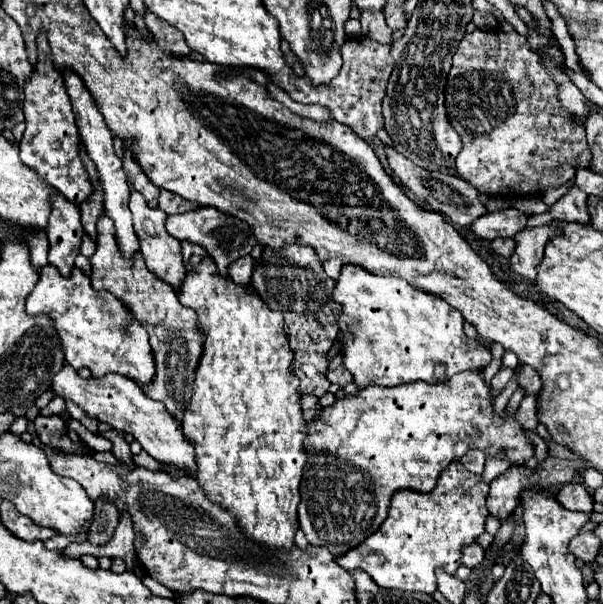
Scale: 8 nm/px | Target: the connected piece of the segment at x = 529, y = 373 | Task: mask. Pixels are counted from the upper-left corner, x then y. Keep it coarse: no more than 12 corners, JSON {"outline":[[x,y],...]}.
{"outline":[[530,366],[518,372],[518,384],[526,394],[538,392],[542,380]]}

